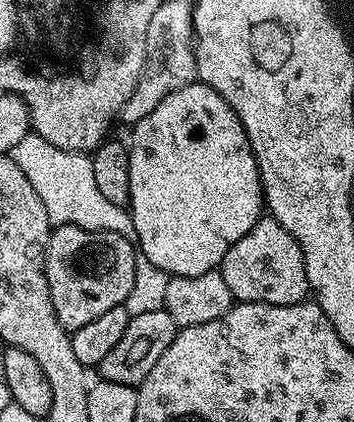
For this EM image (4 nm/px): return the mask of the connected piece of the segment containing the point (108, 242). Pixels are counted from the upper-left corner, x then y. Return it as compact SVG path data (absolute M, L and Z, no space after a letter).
M73 224L59 225L49 235L48 247L44 249L44 273L50 286L50 298L54 302L54 314L58 314L58 322L71 330L86 326L86 322L94 322L94 318L106 314L106 310L114 310L114 306L124 305L130 290L134 290L137 255L133 241L117 232L95 232Z

